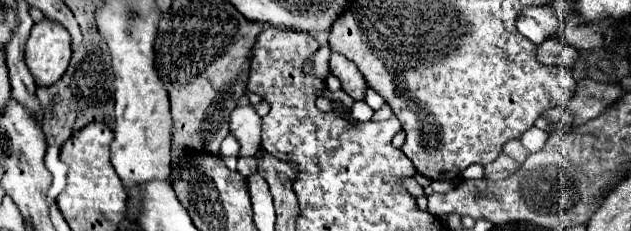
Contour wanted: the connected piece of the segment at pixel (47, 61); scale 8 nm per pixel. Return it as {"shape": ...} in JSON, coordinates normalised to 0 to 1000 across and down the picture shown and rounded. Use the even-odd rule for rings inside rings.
{"shape":[[[65,82],[52,108],[40,264],[62,368],[84,368],[106,307],[113,255],[113,169],[97,100]]]}

